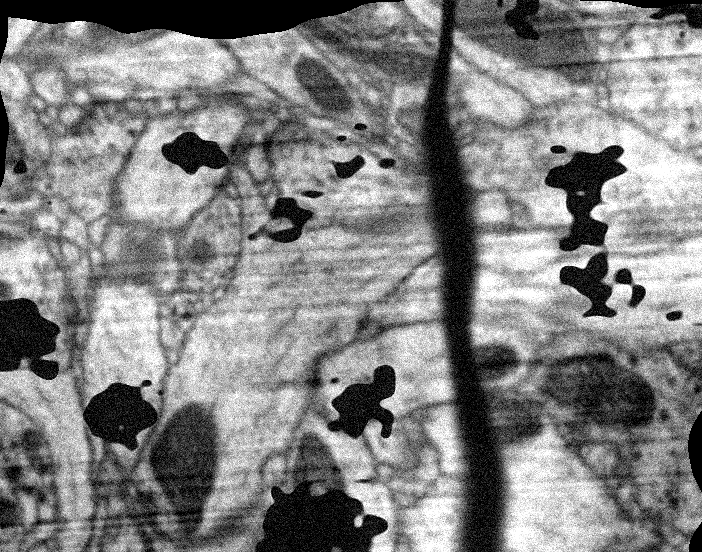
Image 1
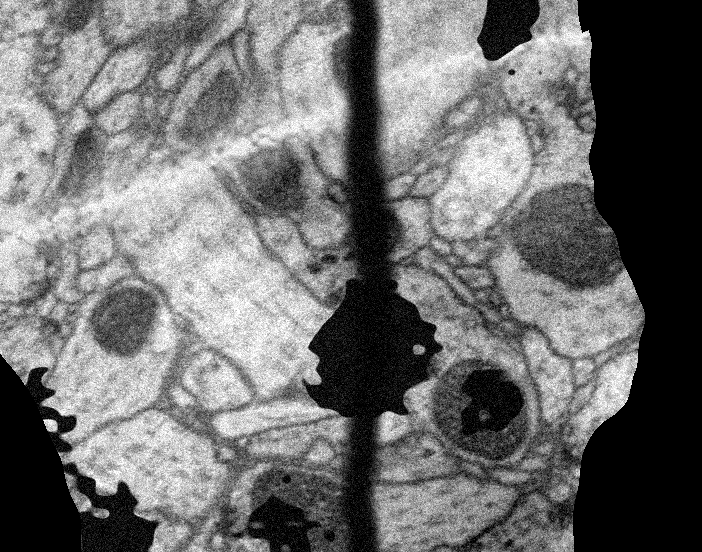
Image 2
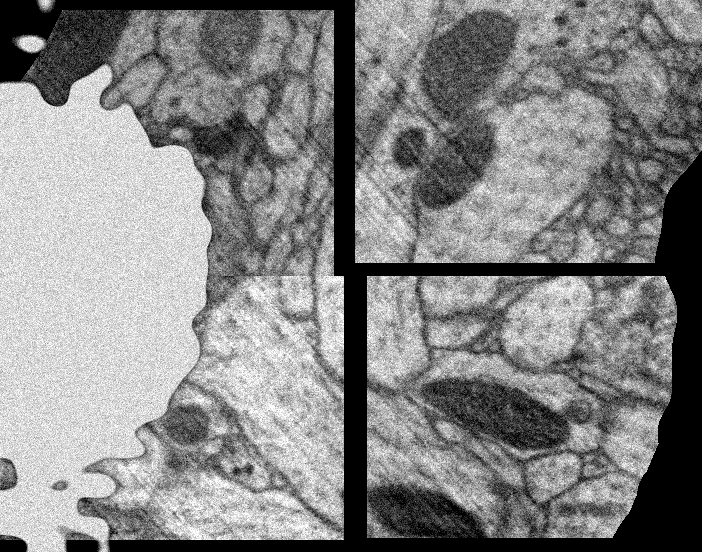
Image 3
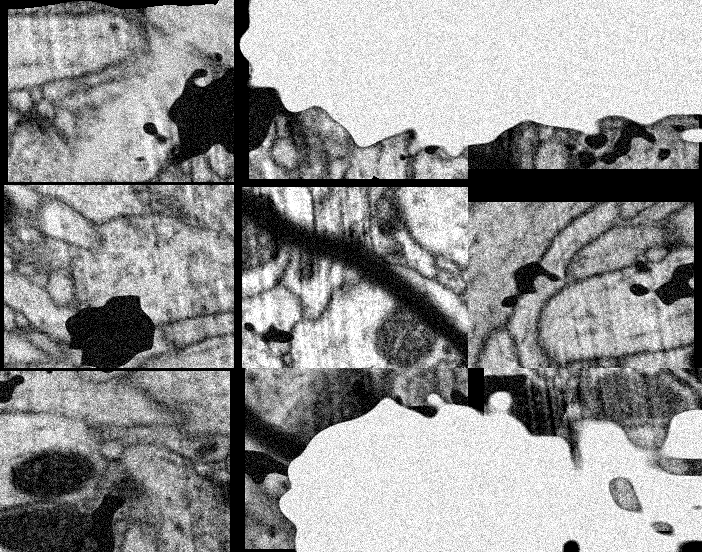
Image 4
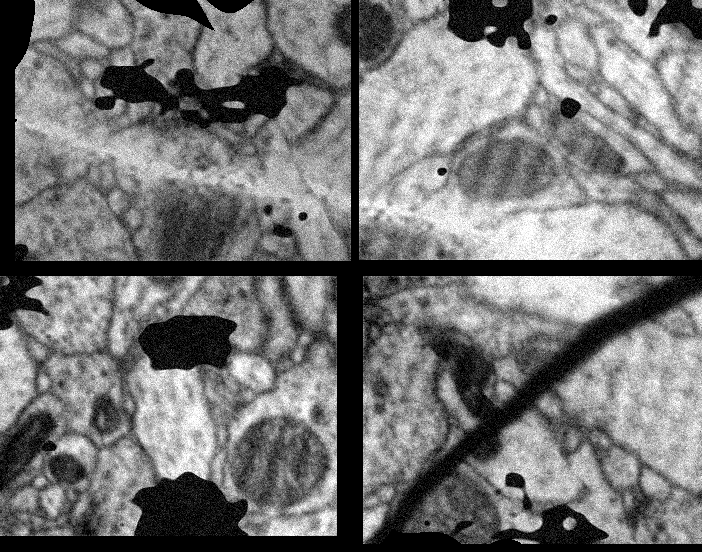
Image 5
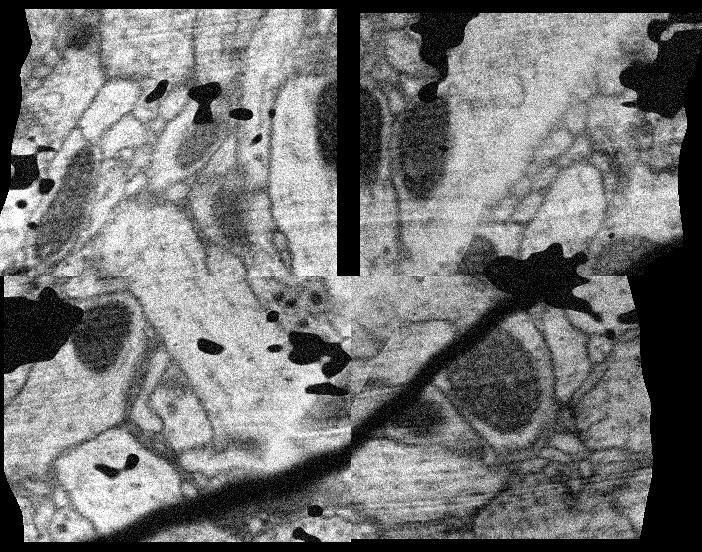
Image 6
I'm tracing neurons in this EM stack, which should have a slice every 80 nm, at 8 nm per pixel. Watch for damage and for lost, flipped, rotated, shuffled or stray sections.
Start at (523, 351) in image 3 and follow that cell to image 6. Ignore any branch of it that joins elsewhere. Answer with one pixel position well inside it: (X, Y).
(573, 212)

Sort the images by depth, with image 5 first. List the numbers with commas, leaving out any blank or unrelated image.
5, 2, 6, 4, 1, 3

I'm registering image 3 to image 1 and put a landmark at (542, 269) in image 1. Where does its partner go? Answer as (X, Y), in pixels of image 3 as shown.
(320, 82)

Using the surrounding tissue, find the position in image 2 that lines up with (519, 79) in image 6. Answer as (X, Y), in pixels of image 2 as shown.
(438, 23)

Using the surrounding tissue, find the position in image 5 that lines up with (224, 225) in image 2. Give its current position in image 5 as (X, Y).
(447, 122)

